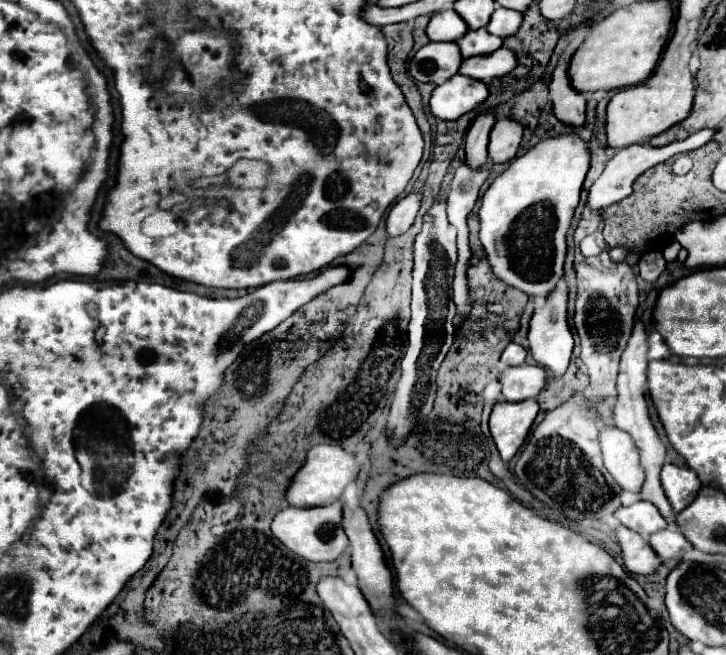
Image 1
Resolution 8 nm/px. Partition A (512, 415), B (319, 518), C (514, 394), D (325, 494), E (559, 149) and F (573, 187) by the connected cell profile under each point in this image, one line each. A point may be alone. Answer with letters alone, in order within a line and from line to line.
A
B
C
D
E F

